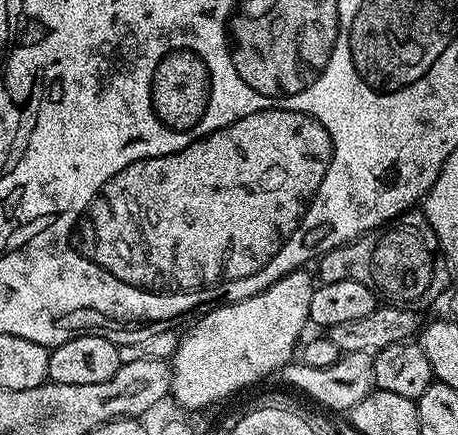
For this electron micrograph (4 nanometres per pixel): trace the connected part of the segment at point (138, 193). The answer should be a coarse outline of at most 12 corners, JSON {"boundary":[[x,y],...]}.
{"boundary":[[258,110],[112,174],[88,262],[187,298],[253,276],[331,163]]}

